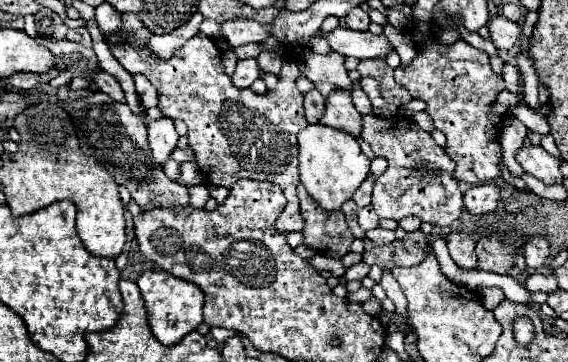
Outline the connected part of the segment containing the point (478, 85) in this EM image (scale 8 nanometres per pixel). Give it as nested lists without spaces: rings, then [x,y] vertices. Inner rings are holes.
[[[427,37],[417,43],[417,57],[413,59],[413,63],[407,67],[401,65],[395,69],[395,81],[401,87],[405,87],[413,95],[413,99],[421,99],[427,103],[425,111],[433,119],[435,127],[441,129],[447,137],[445,153],[455,161],[453,177],[459,183],[467,183],[473,187],[473,185],[483,185],[483,183],[491,183],[499,179],[501,157],[503,157],[503,151],[499,145],[499,137],[503,131],[503,115],[497,115],[493,111],[493,105],[497,101],[497,95],[505,91],[505,83],[499,75],[493,73],[489,65],[489,55],[485,51],[471,47],[463,39],[453,45],[443,45],[441,41]]]

